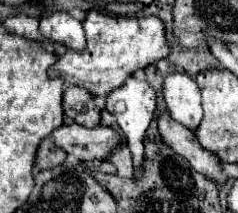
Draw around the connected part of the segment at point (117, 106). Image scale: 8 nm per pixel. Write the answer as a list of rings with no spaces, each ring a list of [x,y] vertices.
[[[130,77],[124,87],[112,91],[106,99],[106,109],[116,117],[132,153],[134,179],[138,181],[144,173],[144,145],[142,137],[156,111],[156,91],[150,83]]]

